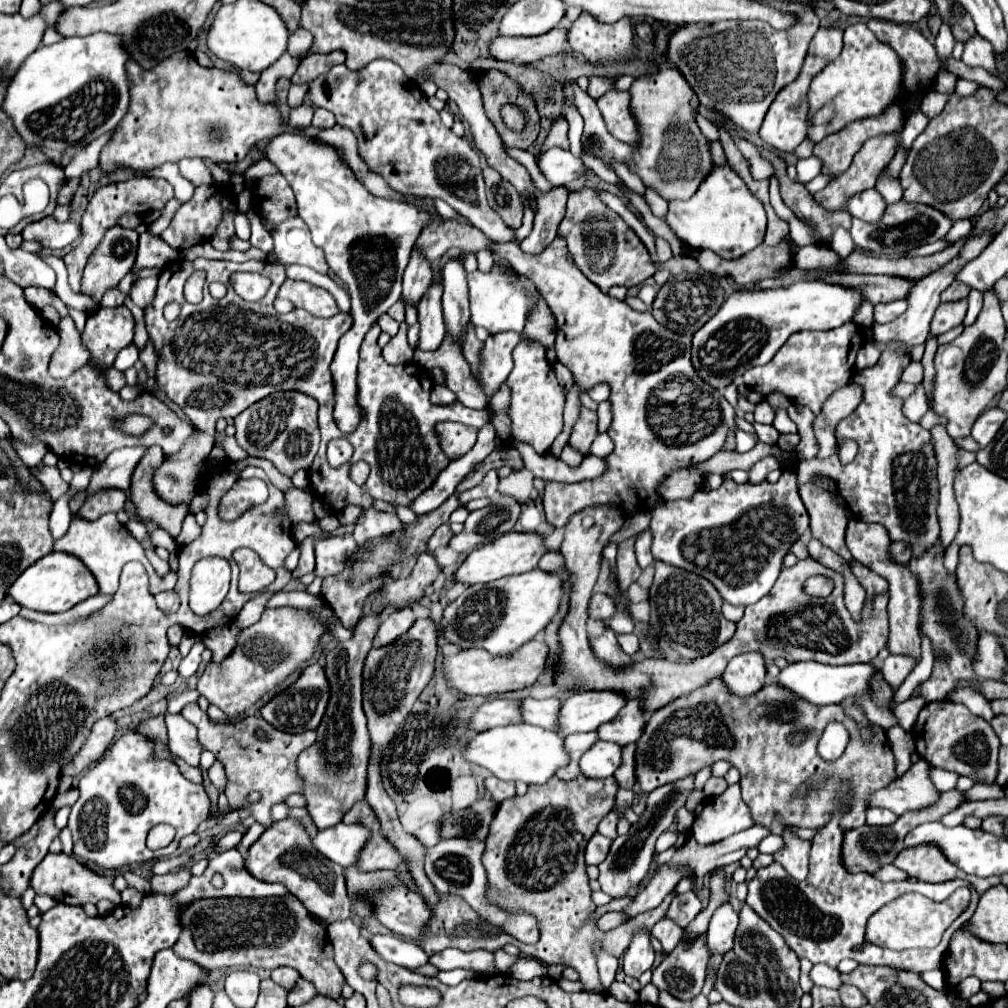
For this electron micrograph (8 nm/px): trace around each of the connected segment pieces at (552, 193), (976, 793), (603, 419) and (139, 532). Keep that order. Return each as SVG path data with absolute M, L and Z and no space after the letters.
M552 187L550 191L536 191L536 217L534 229L520 243L526 253L542 253L557 236L558 223L566 213L566 187Z
M994 783L994 785L974 785L972 789L964 791L964 797L966 797L966 801L970 801L970 799L1004 797L1004 789L1002 789L1002 787L996 787L996 783Z
M602 401L602 403L598 405L598 429L600 429L600 433L604 433L604 431L610 427L610 421L612 421L610 401Z
M129 520L124 526L126 530L140 542L148 536L145 526L140 522Z

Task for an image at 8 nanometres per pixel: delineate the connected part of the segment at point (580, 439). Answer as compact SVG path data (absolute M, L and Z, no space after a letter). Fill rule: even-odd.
M582 407L580 419L576 421L576 425L572 429L568 445L572 449L576 449L578 453L582 453L584 457L588 457L590 455L590 445L592 445L594 439L596 439L596 413Z

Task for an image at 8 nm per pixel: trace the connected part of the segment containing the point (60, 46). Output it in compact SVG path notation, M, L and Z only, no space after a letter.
M106 33L68 37L48 47L42 45L14 75L2 109L28 145L52 151L88 145L102 133L112 131L128 111L128 59L130 53L126 53L122 39Z

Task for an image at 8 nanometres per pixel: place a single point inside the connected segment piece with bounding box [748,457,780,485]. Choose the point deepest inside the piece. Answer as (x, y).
(757, 474)

